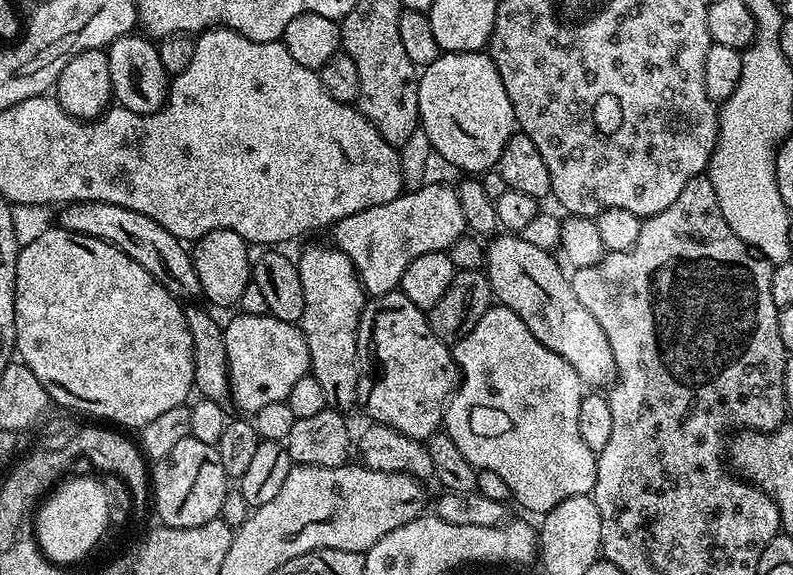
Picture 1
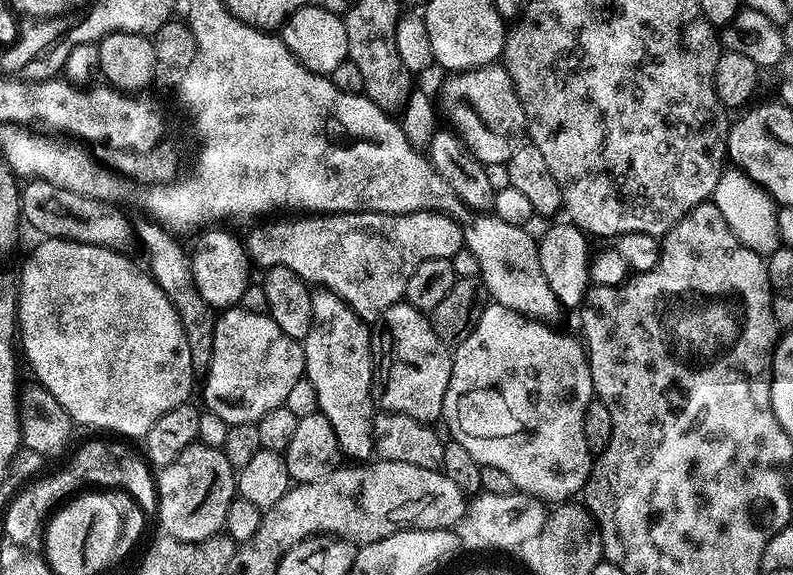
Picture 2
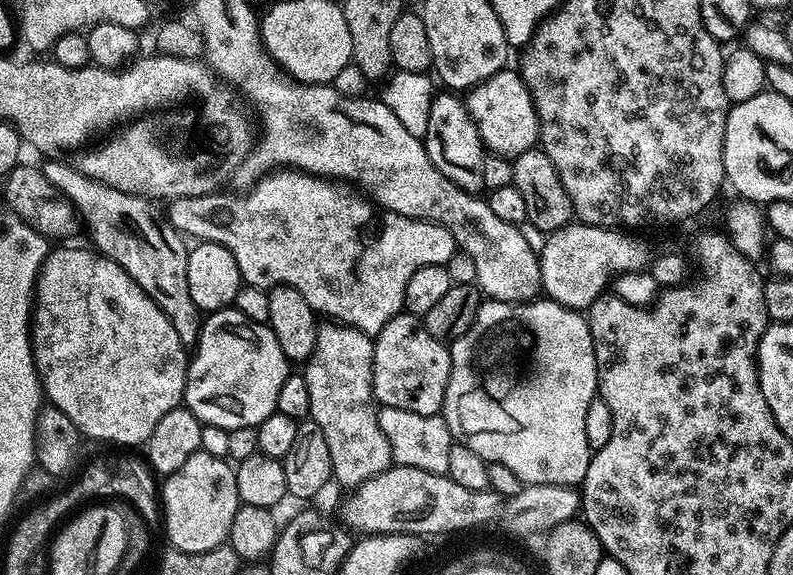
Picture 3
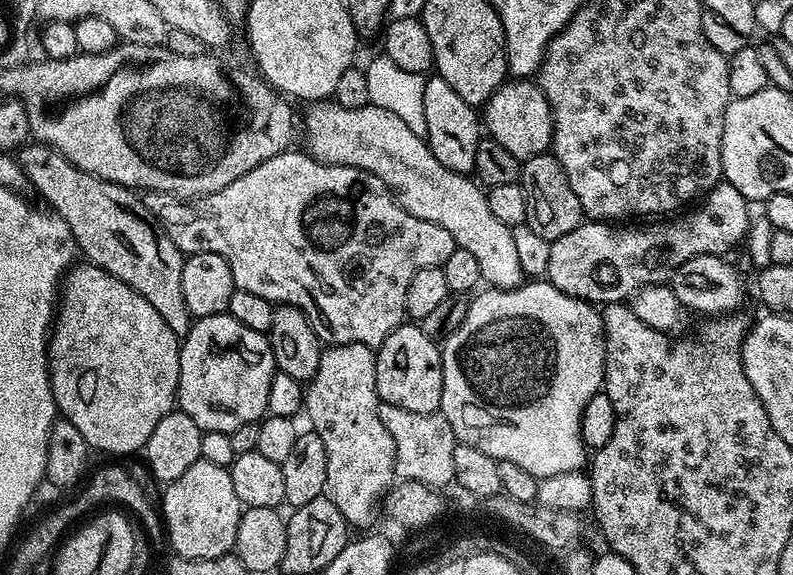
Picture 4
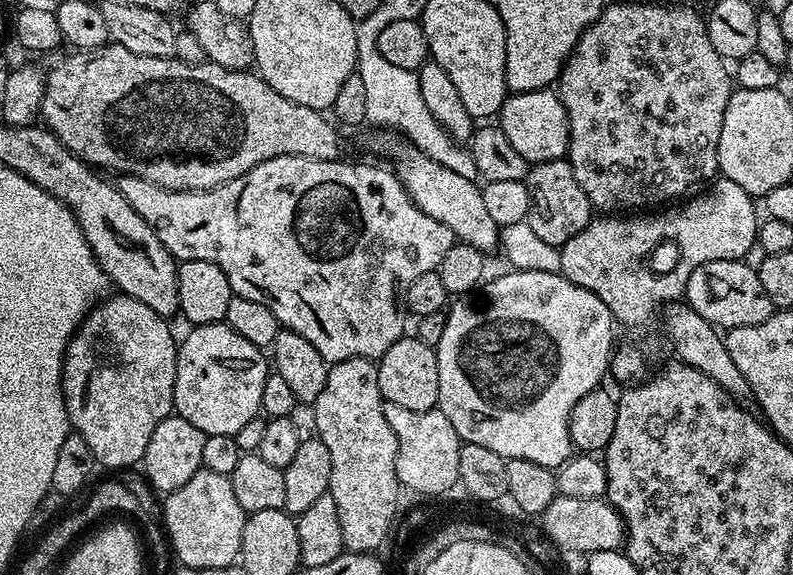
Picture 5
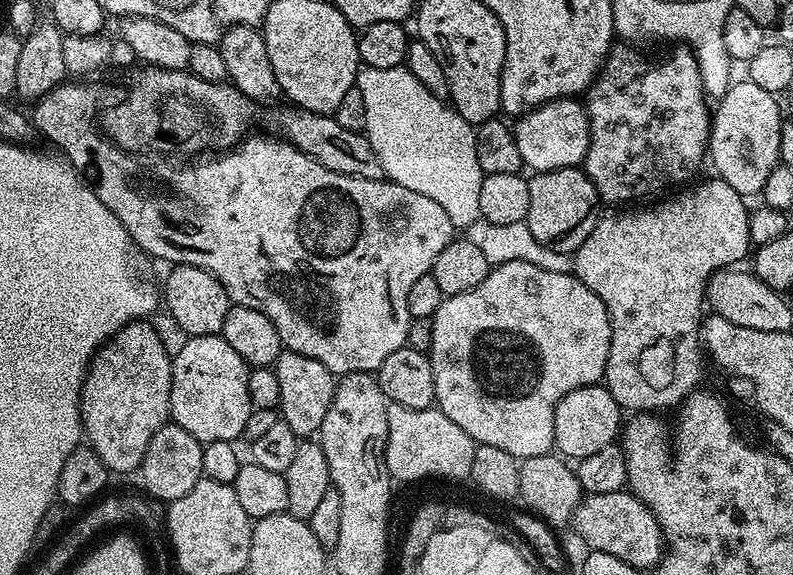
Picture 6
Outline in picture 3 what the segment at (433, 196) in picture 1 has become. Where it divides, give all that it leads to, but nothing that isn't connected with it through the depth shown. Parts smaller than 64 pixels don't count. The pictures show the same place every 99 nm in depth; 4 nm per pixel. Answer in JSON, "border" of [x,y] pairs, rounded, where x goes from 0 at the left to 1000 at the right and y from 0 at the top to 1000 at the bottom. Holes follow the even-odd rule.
{"border":[[[348,296],[334,304],[333,313],[319,334],[313,334],[299,351],[293,341],[277,341],[279,337],[264,337],[261,341],[232,341],[227,348],[216,350],[209,362],[209,381],[223,403],[233,412],[246,414],[248,419],[275,421],[285,428],[295,442],[300,456],[303,485],[308,494],[319,494],[327,501],[346,501],[349,494],[364,494],[371,497],[391,525],[393,541],[407,546],[420,558],[427,560],[441,570],[450,570],[453,577],[460,577],[463,584],[474,586],[492,560],[492,553],[506,548],[511,541],[509,513],[512,511],[512,490],[522,478],[522,470],[532,470],[532,463],[544,459],[564,461],[565,450],[575,440],[575,416],[562,400],[562,393],[549,390],[546,383],[523,383],[516,376],[508,376],[501,369],[477,365],[475,357],[465,351],[458,339],[443,341],[439,334],[424,334],[425,322],[417,311],[405,310],[377,296]]]}

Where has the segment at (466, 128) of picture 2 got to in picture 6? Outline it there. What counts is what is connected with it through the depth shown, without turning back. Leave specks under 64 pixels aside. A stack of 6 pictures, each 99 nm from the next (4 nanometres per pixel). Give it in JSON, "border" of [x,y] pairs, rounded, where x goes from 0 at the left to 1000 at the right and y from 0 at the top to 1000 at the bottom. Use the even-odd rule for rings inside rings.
{"border":[[[726,170],[695,174],[678,183],[649,210],[648,228],[661,292],[671,292],[672,301],[735,287],[747,245],[740,186]]]}

